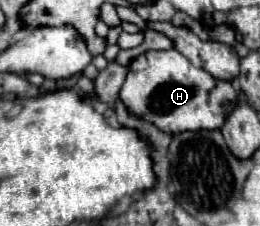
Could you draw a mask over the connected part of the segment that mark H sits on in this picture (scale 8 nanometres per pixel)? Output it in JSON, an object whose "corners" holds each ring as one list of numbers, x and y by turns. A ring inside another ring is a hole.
{"corners":[[148,50,132,60,120,98,132,114,156,124,166,134,180,134,188,130,220,130,228,114,244,98,244,92,232,82,216,80,206,70,196,68,178,50]]}

